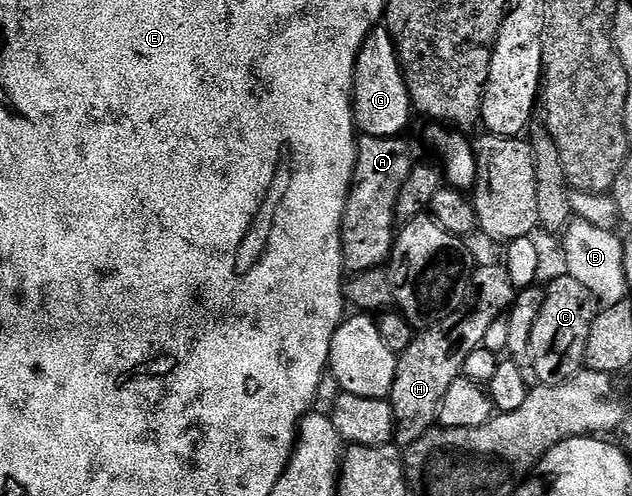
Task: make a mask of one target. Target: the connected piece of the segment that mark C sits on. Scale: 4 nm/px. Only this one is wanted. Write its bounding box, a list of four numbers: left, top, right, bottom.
[527,273,599,386]

